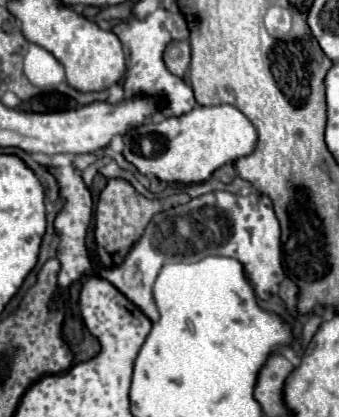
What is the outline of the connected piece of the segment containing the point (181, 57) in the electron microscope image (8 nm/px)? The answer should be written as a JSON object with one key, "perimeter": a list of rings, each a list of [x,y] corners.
{"perimeter":[[[172,40],[164,50],[164,64],[174,76],[184,78],[190,66],[190,44],[186,40]]]}

